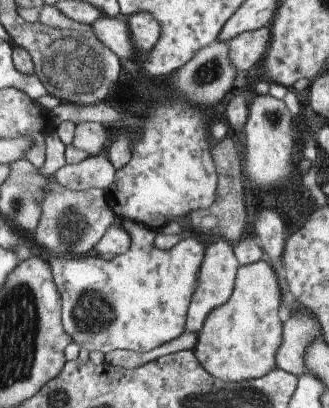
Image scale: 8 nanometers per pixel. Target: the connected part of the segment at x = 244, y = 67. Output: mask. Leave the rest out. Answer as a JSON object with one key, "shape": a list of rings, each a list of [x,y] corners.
{"shape":[[[269,26],[239,34],[229,43],[229,60],[235,70],[245,73],[262,61],[269,47]]]}

